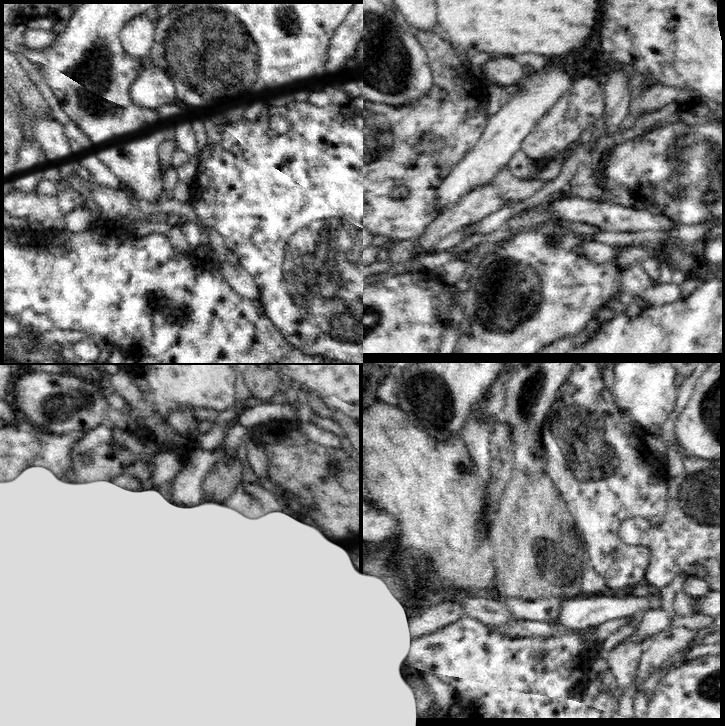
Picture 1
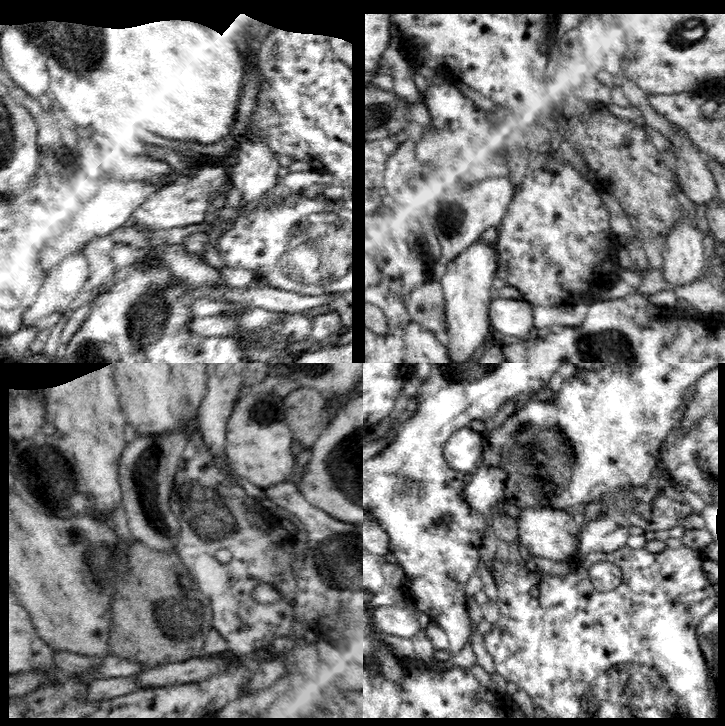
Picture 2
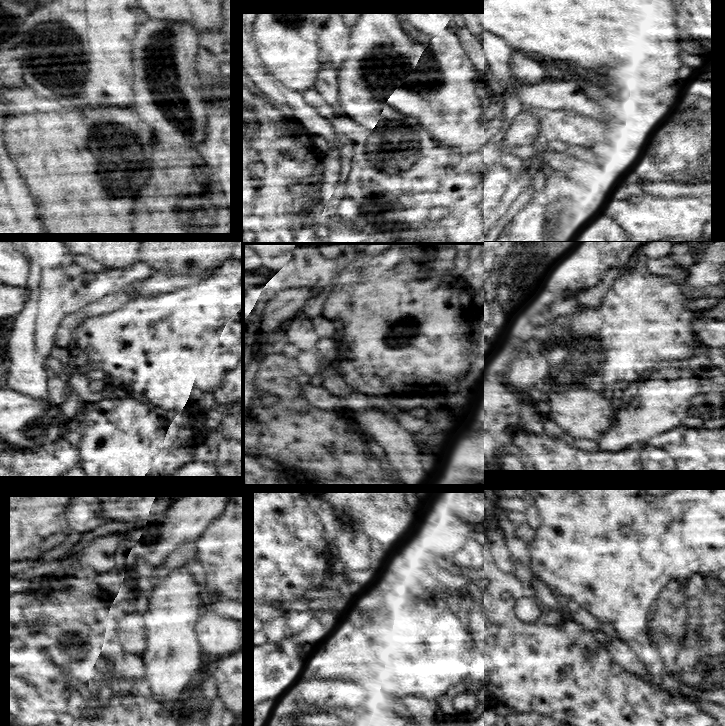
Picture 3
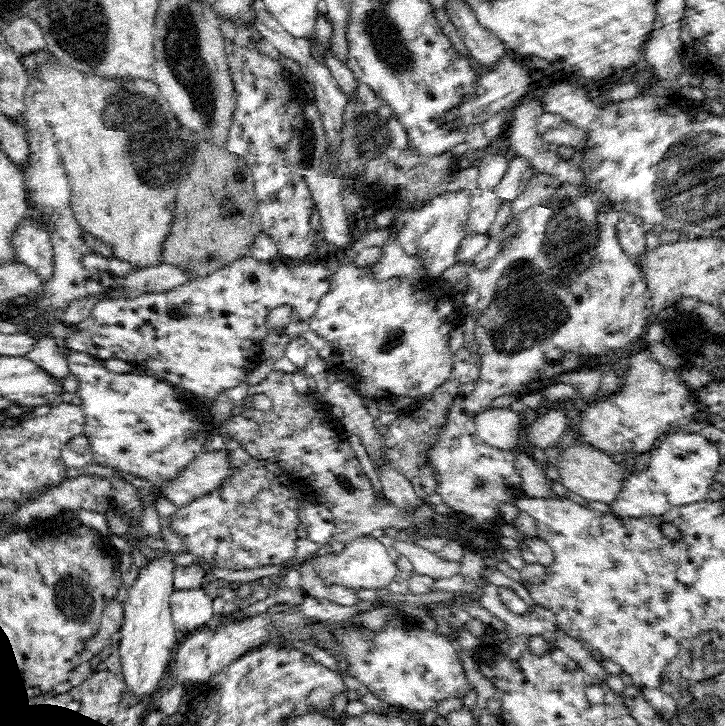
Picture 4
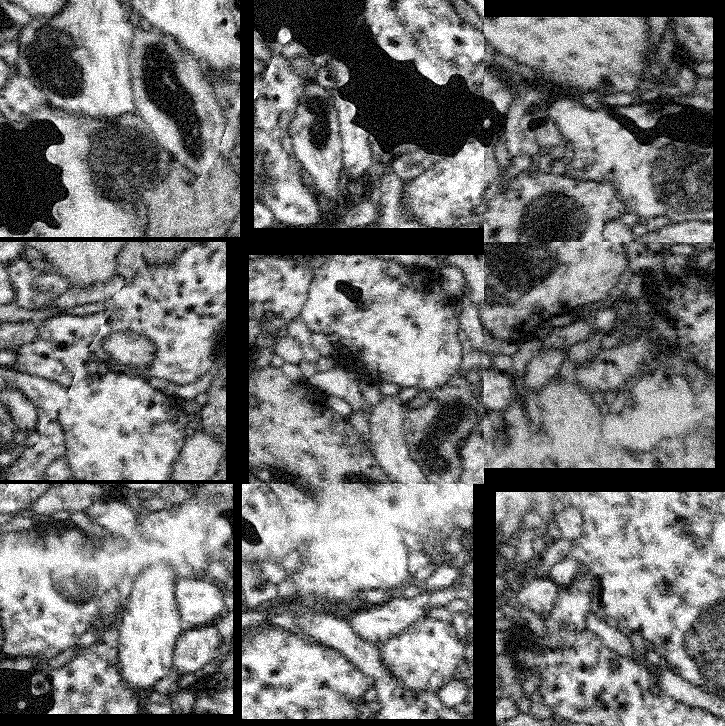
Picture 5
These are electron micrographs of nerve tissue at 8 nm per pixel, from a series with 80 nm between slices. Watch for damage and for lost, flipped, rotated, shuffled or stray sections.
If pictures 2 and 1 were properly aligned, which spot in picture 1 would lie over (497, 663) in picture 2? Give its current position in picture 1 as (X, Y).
(194, 220)

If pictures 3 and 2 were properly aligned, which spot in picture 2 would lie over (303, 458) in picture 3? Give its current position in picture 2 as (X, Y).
(600, 157)

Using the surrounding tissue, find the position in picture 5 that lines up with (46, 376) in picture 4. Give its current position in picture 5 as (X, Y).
(10, 410)

